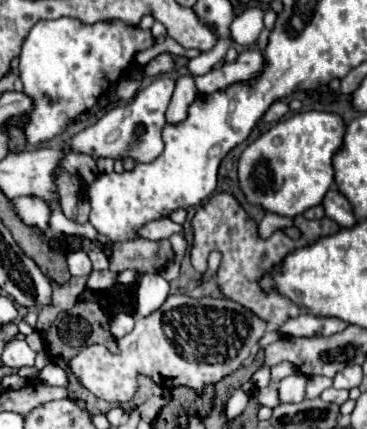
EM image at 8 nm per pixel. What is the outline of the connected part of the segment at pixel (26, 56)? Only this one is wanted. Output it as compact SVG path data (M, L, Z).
M75 18L39 20L23 44L19 62L25 94L35 100L35 110L29 114L29 124L25 126L27 140L39 144L59 136L77 114L91 108L97 98L117 82L137 52L151 46L149 30L127 28L123 22L85 26Z

